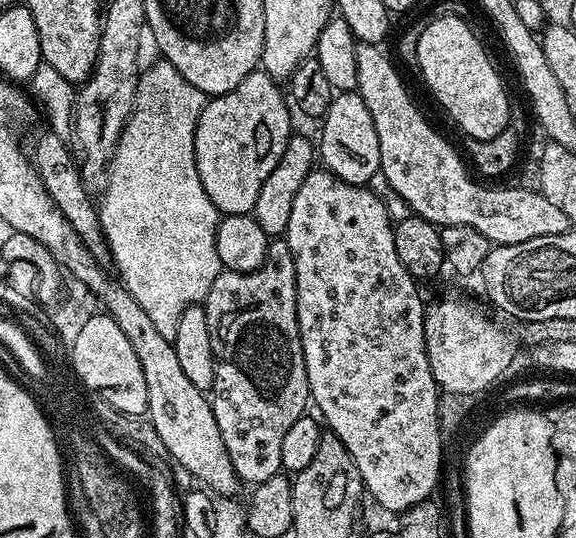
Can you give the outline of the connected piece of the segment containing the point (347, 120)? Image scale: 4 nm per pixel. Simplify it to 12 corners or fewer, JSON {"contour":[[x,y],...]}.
{"contour":[[358,92],[336,93],[317,137],[322,165],[367,186],[381,144]]}

